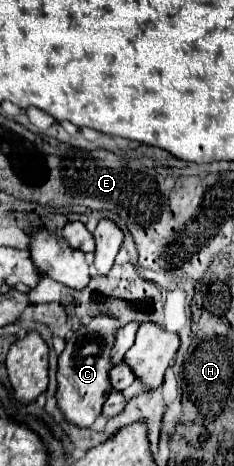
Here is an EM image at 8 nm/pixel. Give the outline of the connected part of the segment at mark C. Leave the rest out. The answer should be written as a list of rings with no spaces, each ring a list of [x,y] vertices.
[[[108,313],[92,317],[88,325],[82,325],[72,333],[72,337],[66,341],[62,355],[58,357],[58,405],[66,419],[80,427],[90,427],[96,421],[112,389],[112,385],[108,385],[108,373],[112,369],[110,351],[116,341],[116,331],[116,317]]]

